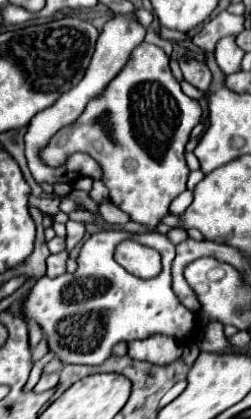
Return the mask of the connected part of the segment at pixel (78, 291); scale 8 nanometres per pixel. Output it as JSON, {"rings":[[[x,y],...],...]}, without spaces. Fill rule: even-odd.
{"rings":[[[107,231],[107,233],[95,233],[91,235],[79,253],[79,267],[75,273],[63,273],[55,279],[49,277],[41,277],[37,281],[37,285],[31,289],[29,297],[21,303],[19,315],[25,319],[35,321],[45,337],[47,337],[47,345],[49,351],[55,353],[55,357],[63,363],[71,363],[71,365],[101,365],[105,363],[111,355],[113,355],[113,347],[119,341],[133,341],[133,339],[145,339],[153,333],[165,333],[171,337],[177,337],[179,331],[189,331],[189,327],[193,325],[193,313],[181,305],[181,301],[177,299],[171,283],[171,263],[175,259],[175,245],[161,233],[129,233],[129,231]],[[125,239],[135,239],[141,245],[153,247],[161,253],[161,261],[163,261],[163,271],[155,277],[155,279],[139,279],[133,277],[131,273],[127,273],[113,257],[115,247],[119,243],[123,243]]]}

